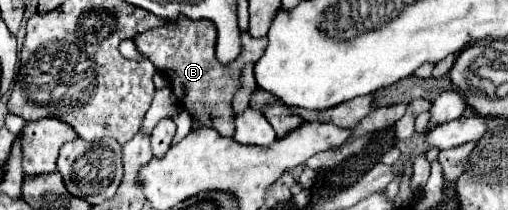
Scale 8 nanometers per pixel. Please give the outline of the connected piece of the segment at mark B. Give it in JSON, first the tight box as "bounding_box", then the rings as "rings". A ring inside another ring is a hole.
{"bounding_box":[133,17,267,137],"rings":[[[179,17],[177,21],[169,21],[161,27],[135,35],[133,43],[135,43],[137,51],[157,67],[157,71],[161,71],[169,77],[175,97],[189,111],[193,121],[197,121],[201,127],[215,129],[221,137],[231,137],[233,135],[231,101],[239,89],[241,69],[249,61],[255,63],[267,47],[265,37],[253,39],[249,33],[243,33],[241,37],[243,37],[243,51],[239,55],[239,65],[233,65],[233,69],[221,67],[215,59],[217,31],[215,31],[213,23],[209,23],[209,19],[191,21],[191,19]]]}

